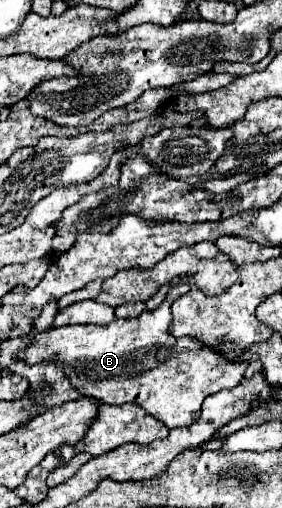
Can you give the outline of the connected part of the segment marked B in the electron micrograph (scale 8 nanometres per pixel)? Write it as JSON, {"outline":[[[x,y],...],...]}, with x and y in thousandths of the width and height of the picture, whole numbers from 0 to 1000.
{"outline":[[[631,563],[624,571],[610,567],[596,587],[539,614],[511,614],[496,626],[475,630],[404,630],[383,642],[333,642],[333,638],[305,638],[305,642],[220,642],[220,646],[191,646],[191,650],[163,650],[142,654],[128,665],[113,665],[113,673],[99,677],[99,685],[71,689],[57,697],[64,709],[121,720],[142,713],[220,713],[227,720],[227,736],[241,740],[248,756],[298,780],[326,780],[340,787],[362,787],[369,795],[447,795],[447,791],[475,791],[489,799],[504,799],[525,815],[539,815],[546,823],[574,827],[596,843],[624,843],[624,839],[674,839],[681,831],[702,827],[709,815],[709,799],[723,791],[730,780],[752,780],[794,764],[830,764],[865,736],[872,717],[844,717],[837,713],[809,713],[787,697],[745,689],[738,681],[723,681],[716,673],[688,669],[688,665],[617,665],[596,657],[596,642],[610,630],[603,618],[603,602],[610,591],[631,587]]]}

